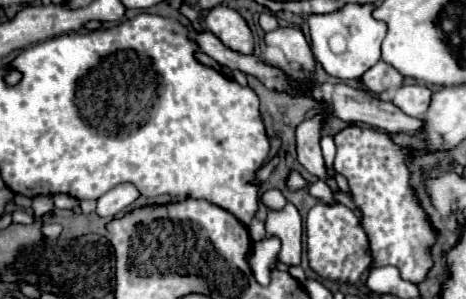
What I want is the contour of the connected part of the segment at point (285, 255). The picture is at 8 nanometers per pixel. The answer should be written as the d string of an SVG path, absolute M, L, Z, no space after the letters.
M287 203L283 211L269 211L265 227L267 227L267 237L275 235L281 239L279 261L285 267L299 267L301 265L303 221L297 209L291 203Z

